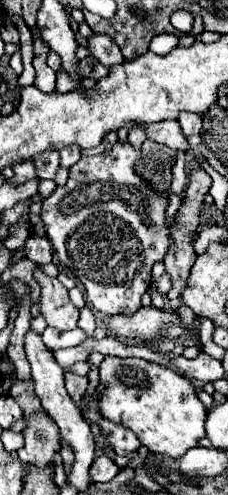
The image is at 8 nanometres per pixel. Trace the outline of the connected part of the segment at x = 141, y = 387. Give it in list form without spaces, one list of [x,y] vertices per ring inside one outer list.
[[[105,356],[99,366],[99,376],[101,382],[107,384],[99,402],[101,414],[131,428],[139,442],[151,452],[179,456],[185,454],[185,450],[199,446],[199,440],[205,438],[203,426],[207,410],[197,398],[191,380],[177,374],[175,370],[145,362],[141,358]]]

